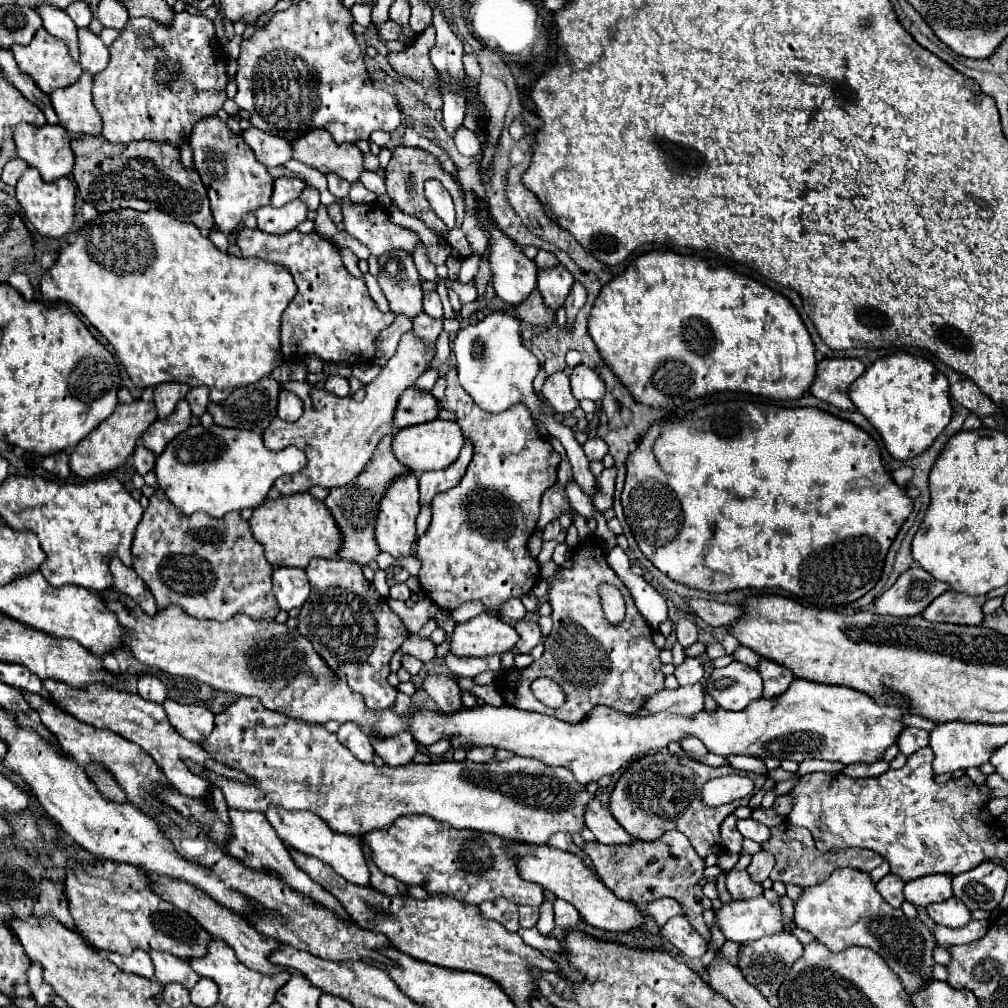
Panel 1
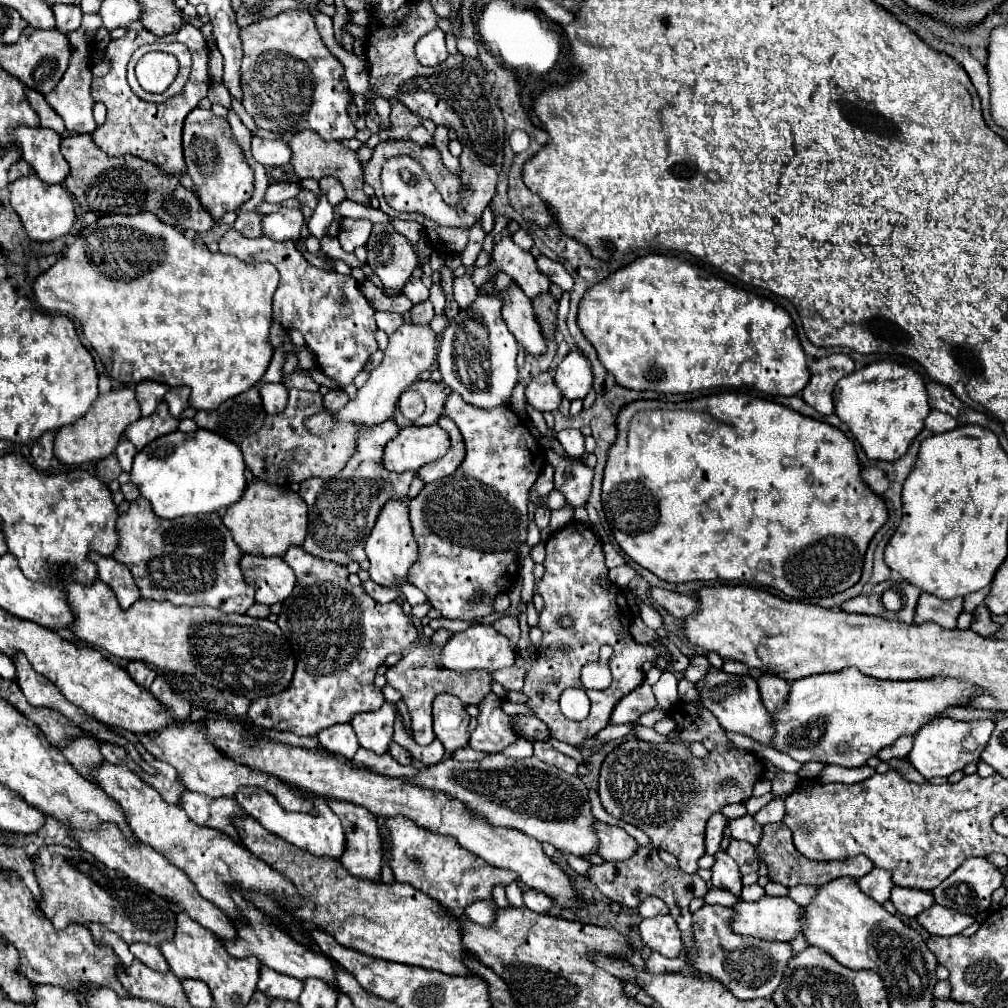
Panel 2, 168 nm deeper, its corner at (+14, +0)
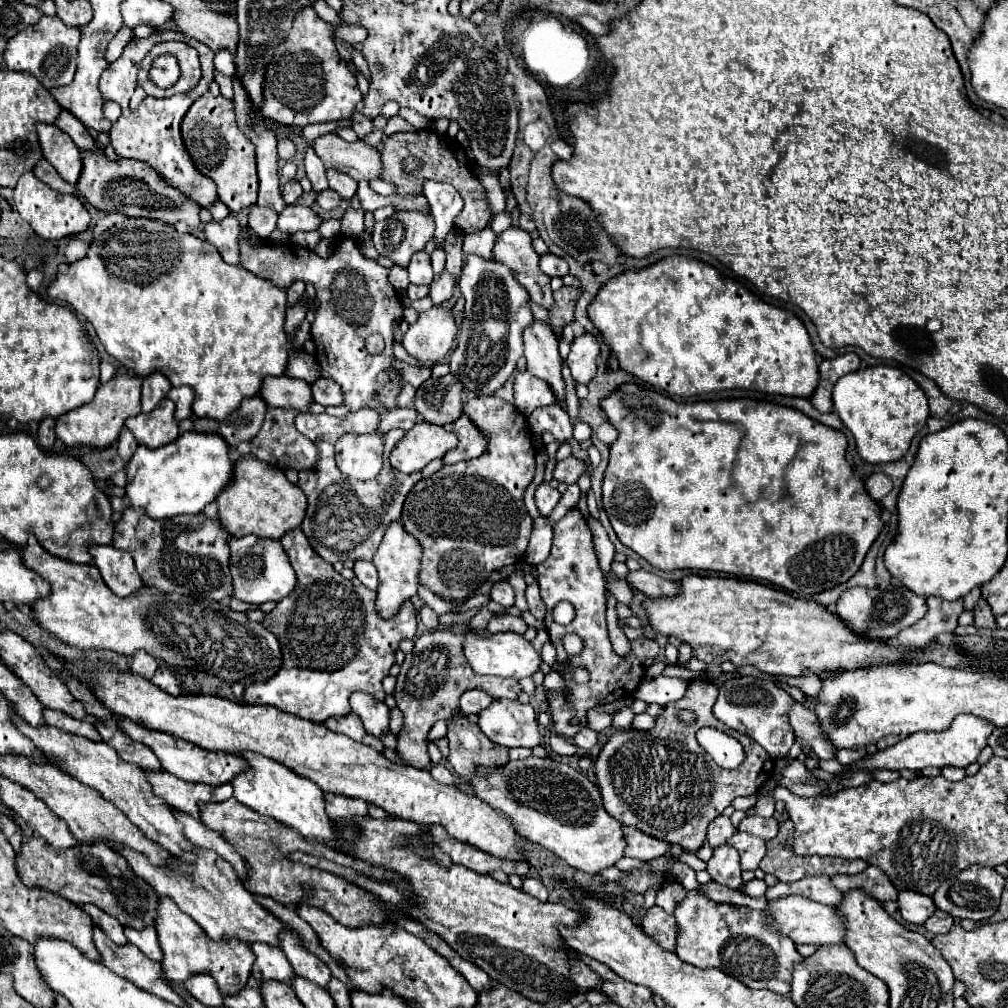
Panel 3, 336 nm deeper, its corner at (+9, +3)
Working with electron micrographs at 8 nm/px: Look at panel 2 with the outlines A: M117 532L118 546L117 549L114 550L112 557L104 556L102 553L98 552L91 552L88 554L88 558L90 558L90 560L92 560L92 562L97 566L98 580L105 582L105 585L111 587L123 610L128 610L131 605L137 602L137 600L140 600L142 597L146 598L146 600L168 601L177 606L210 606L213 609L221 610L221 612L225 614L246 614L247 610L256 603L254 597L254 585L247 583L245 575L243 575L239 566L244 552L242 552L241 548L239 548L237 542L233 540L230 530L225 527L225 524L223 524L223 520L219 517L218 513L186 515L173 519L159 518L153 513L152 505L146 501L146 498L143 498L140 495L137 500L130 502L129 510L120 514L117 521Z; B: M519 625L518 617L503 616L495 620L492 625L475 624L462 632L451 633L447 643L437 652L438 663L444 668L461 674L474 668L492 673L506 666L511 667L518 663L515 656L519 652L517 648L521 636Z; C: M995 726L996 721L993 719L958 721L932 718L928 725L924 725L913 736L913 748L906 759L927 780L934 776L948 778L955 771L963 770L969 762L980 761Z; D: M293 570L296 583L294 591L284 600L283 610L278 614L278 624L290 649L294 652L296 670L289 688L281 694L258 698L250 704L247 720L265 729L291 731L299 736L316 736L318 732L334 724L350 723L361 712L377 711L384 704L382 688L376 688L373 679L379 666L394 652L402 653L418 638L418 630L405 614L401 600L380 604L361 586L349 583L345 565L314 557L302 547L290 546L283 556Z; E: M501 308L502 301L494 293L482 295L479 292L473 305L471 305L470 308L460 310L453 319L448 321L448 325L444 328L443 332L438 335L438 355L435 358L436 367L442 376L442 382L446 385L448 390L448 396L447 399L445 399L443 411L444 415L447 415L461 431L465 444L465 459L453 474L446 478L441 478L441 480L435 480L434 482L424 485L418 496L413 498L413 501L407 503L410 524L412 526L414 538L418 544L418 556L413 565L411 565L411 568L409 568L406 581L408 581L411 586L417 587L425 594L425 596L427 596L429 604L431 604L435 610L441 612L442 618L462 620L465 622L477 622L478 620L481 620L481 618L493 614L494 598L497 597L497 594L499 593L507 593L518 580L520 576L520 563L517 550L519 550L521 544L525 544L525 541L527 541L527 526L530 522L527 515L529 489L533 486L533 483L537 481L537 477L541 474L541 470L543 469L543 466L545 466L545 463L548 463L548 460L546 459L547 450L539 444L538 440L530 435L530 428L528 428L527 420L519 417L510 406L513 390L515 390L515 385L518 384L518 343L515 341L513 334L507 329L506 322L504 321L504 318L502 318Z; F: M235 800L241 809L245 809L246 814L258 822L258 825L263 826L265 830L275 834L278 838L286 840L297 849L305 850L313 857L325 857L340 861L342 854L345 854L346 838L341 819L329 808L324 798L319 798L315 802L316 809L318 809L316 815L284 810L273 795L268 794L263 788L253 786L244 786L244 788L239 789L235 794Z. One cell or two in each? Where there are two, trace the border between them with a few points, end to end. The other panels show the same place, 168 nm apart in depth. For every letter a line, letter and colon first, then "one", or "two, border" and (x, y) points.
A: two, border (112, 558), (122, 563), (128, 569), (141, 597)
B: two, border (492, 625), (508, 640), (511, 648), (517, 652)
C: one
D: one
E: two, border (448, 390), (454, 390), (465, 401), (482, 409), (491, 409), (498, 405), (509, 405)
F: one

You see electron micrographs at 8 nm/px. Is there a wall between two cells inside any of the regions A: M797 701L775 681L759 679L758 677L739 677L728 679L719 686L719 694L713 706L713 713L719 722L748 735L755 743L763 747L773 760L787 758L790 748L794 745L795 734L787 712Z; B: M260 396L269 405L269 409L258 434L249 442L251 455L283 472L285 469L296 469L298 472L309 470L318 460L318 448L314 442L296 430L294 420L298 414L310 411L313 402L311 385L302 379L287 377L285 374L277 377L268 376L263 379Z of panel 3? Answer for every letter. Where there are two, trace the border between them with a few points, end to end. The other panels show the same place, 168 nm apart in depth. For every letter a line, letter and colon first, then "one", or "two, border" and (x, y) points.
A: one
B: two, border (269, 408), (292, 408), (298, 413)

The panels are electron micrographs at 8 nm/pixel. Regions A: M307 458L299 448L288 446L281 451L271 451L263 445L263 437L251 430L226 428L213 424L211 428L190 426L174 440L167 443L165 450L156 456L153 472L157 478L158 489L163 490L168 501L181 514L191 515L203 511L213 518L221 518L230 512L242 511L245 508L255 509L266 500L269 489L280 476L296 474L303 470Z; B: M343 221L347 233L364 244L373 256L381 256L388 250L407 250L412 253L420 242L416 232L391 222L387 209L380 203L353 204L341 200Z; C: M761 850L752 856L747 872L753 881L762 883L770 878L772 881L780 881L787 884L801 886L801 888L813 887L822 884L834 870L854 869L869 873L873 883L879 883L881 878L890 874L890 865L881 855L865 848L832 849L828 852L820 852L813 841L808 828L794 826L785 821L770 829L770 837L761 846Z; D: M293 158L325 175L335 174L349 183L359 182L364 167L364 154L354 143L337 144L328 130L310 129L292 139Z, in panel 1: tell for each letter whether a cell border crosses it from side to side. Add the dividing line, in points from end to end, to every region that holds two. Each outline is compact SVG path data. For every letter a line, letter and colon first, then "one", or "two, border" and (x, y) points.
A: one
B: one
C: two, border (761, 849), (768, 851), (775, 861), (769, 877)
D: one

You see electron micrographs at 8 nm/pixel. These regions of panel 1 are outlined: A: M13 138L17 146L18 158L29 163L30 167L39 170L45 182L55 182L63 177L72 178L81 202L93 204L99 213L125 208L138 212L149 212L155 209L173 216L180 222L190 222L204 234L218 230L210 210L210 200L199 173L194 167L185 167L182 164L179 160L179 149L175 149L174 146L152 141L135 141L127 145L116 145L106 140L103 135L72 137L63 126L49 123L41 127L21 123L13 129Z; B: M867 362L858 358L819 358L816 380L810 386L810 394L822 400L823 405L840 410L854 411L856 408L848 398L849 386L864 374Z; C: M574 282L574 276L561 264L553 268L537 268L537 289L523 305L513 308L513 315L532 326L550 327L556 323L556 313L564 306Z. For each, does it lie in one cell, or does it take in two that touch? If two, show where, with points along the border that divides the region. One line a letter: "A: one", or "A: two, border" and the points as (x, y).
A: two, border (72, 137), (69, 140), (74, 158), (71, 177)
B: one
C: two, border (537, 288), (544, 303), (556, 312)

